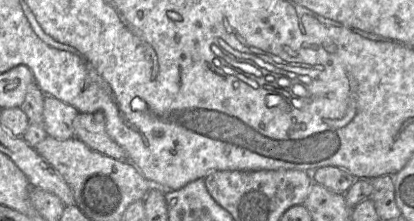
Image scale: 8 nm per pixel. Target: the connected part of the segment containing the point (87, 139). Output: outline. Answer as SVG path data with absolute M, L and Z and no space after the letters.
M102 112L78 113L73 121L74 138L89 148L116 160L128 160L125 150L110 138Z

